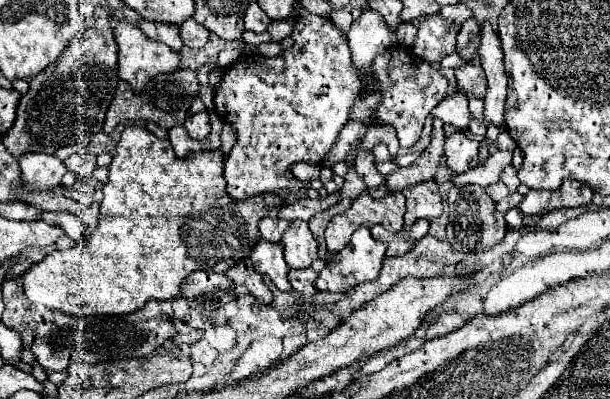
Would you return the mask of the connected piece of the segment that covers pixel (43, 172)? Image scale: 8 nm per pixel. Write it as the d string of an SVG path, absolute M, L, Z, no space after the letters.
M24 154L18 160L22 184L32 192L46 192L60 184L66 166L50 154Z

